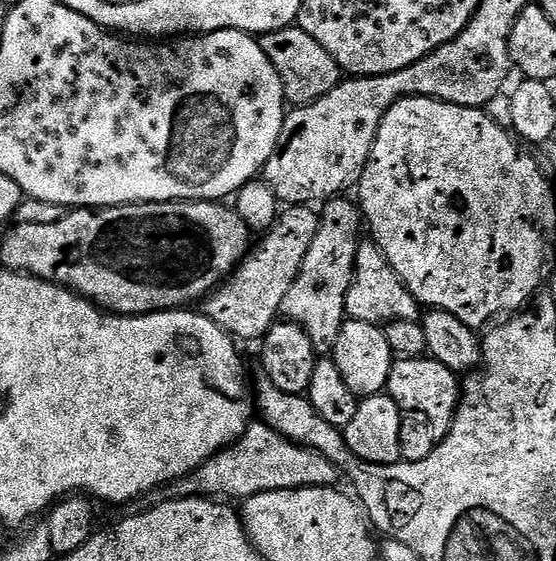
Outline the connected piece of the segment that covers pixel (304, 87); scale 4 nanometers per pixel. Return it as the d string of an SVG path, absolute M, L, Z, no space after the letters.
M294 25L285 27L282 31L272 31L260 36L259 42L271 65L275 65L285 90L285 98L293 107L314 103L342 82L343 72L337 66L335 57L331 57L331 53L327 53L327 49L323 49L323 45L319 45L319 41L311 37L311 33L303 33L301 27Z

